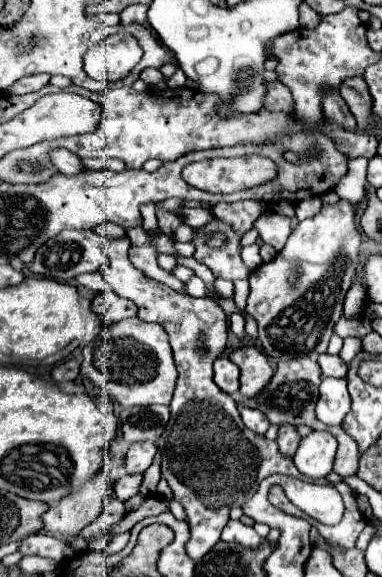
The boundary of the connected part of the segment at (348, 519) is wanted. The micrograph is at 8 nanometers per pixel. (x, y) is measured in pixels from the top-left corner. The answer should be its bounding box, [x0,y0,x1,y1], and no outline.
[314,481,366,549]

